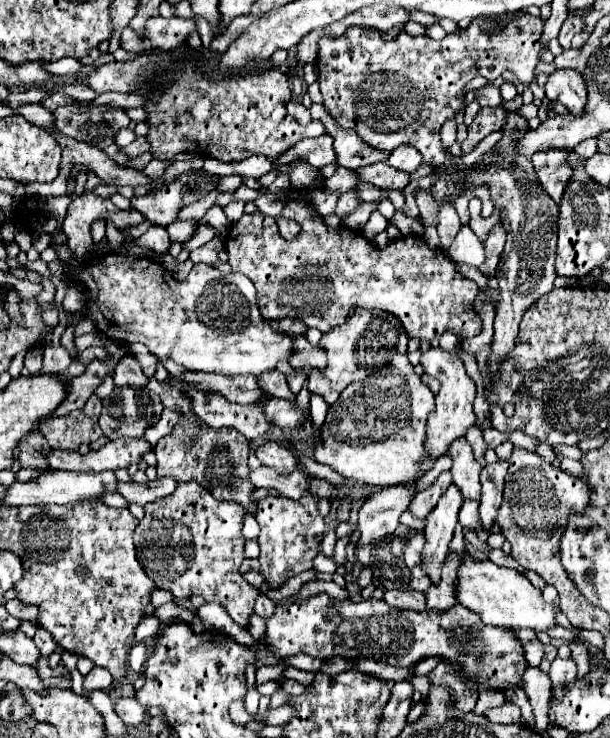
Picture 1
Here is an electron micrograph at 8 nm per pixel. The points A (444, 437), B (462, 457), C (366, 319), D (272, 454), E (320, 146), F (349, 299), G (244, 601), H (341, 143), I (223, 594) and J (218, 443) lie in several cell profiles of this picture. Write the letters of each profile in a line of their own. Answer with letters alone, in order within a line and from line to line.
A
B
C
D
E
F
G I
H
J

